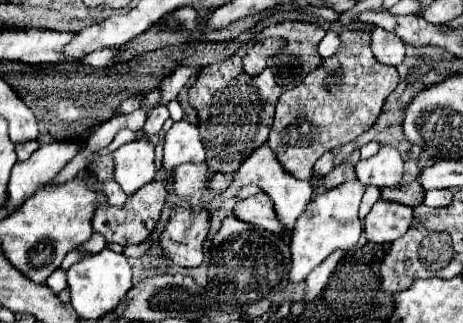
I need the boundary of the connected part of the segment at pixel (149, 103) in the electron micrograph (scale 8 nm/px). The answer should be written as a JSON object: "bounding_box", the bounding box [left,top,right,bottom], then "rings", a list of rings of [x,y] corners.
{"bounding_box":[140,87,162,113],"rings":[[[156,87],[156,89],[148,91],[148,93],[142,97],[142,101],[140,101],[140,109],[142,109],[144,113],[148,113],[148,111],[152,111],[154,107],[158,107],[160,101],[162,101],[162,89]]]}

